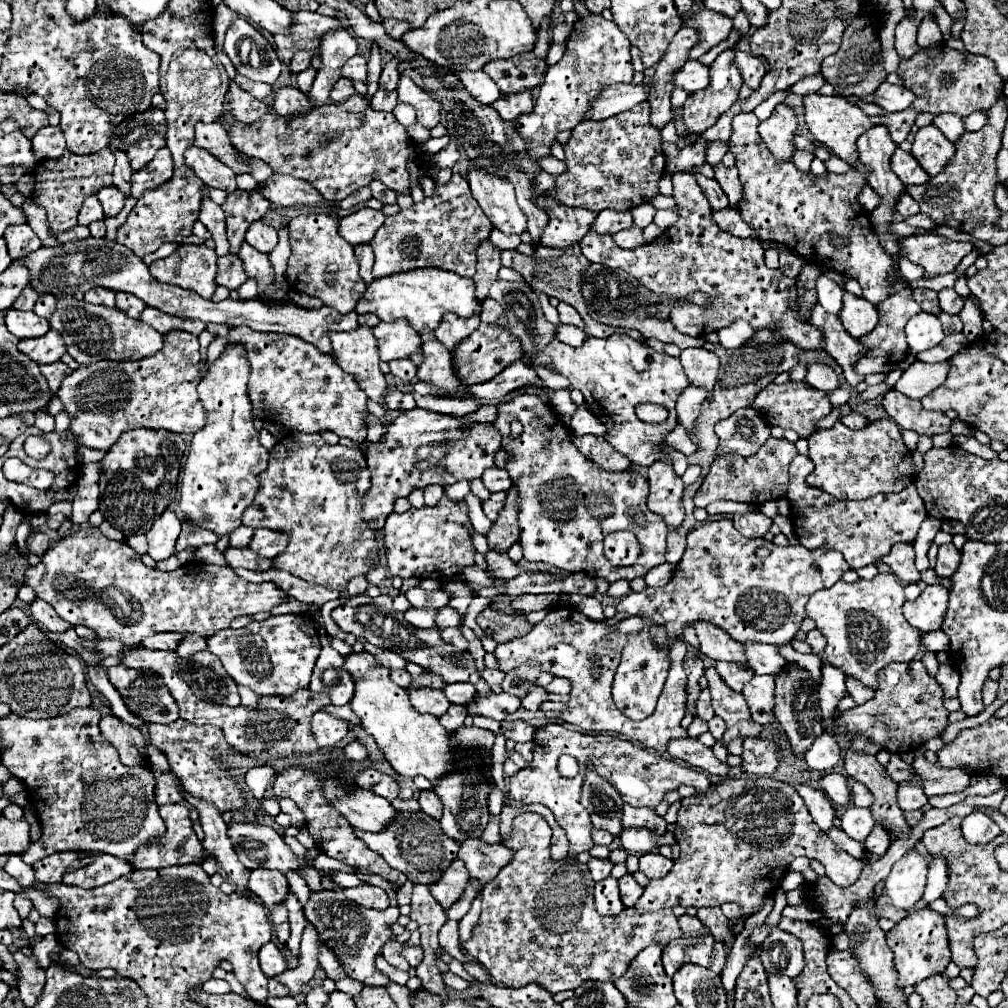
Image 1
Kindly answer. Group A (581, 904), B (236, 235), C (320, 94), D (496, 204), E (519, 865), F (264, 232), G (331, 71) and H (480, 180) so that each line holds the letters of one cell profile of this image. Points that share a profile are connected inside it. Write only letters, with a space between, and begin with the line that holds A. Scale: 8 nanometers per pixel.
A E
B
C G
D H
F

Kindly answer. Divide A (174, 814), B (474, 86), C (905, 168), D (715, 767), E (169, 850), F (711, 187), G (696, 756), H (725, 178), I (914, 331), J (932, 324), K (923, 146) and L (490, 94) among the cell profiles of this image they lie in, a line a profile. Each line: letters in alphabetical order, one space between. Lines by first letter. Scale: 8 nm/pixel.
A E
B L
C
D G
F
H
I J
K

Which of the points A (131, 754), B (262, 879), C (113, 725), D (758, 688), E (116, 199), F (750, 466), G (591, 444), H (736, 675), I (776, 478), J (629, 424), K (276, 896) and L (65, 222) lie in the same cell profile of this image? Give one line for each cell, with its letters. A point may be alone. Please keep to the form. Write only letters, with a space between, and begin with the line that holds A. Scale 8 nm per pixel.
A C
B K
D
E
F I
G
H
J
L

